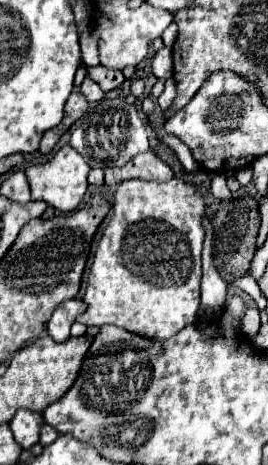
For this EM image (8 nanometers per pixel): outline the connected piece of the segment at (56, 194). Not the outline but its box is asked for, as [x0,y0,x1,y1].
[26,146,90,212]

